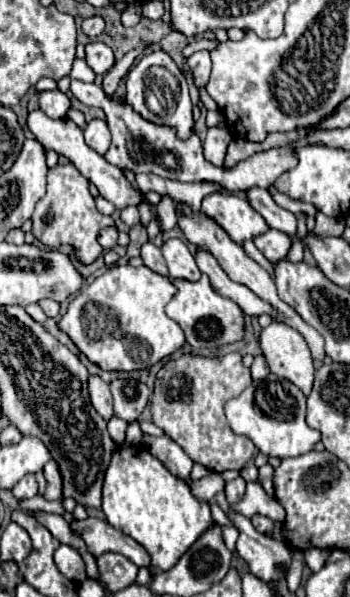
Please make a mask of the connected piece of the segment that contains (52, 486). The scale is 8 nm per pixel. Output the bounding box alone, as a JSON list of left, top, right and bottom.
[43,460,61,500]

